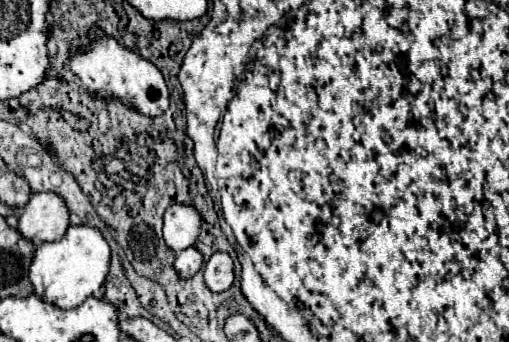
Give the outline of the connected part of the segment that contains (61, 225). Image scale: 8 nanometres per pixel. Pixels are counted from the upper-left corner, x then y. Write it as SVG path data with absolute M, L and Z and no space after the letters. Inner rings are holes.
M54 191L34 193L26 203L18 231L32 239L34 243L42 241L56 241L68 229L68 207L64 199Z

